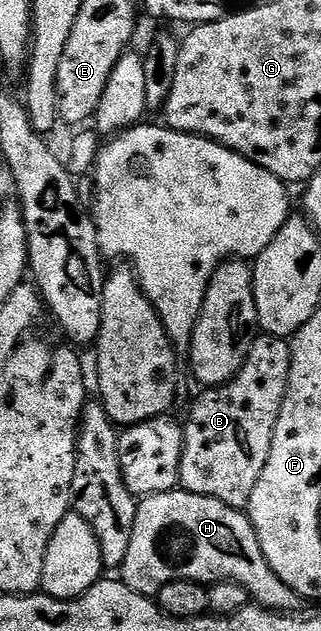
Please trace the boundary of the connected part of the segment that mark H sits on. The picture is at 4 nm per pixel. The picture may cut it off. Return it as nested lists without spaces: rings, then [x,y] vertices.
[[[181,487],[170,493],[154,493],[138,501],[132,543],[128,543],[128,555],[124,555],[120,579],[132,591],[147,595],[157,595],[160,587],[169,581],[235,581],[250,592],[251,598],[264,609],[298,615],[303,612],[304,606],[303,597],[292,591],[292,587],[288,587],[288,583],[284,583],[284,579],[268,567],[268,559],[264,559],[264,551],[260,551],[260,539],[256,539],[256,531],[243,510],[228,507],[220,503],[220,499],[188,493]]]

